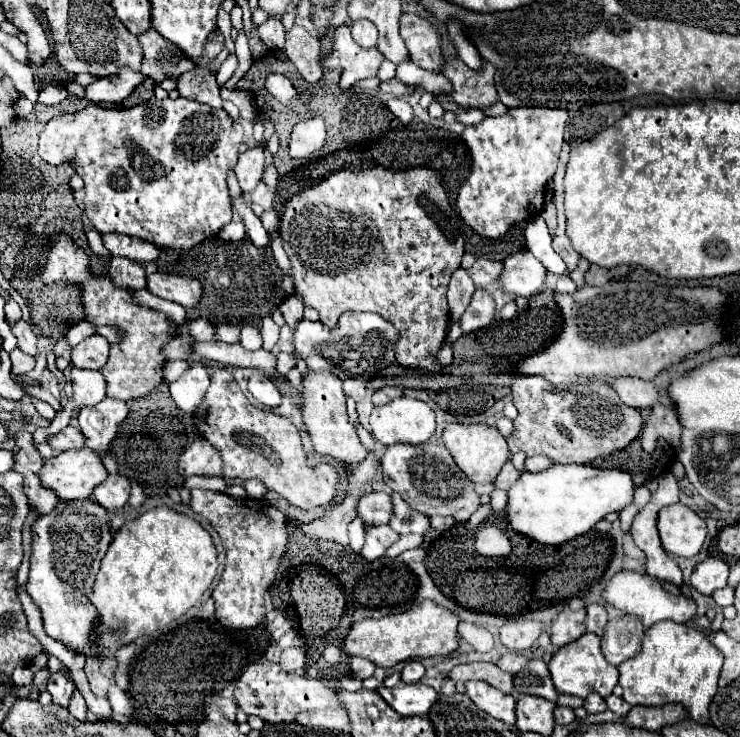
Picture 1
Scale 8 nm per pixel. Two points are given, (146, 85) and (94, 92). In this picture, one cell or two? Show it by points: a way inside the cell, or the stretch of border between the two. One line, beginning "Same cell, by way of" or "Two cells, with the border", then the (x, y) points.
Two cells, with the border (120, 104), (136, 89), (136, 87), (138, 87), (138, 85), (140, 85), (147, 78)

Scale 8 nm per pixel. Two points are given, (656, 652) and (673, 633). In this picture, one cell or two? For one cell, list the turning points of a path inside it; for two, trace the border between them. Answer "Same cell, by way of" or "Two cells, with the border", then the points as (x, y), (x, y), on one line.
Same cell, by way of (663, 643)

